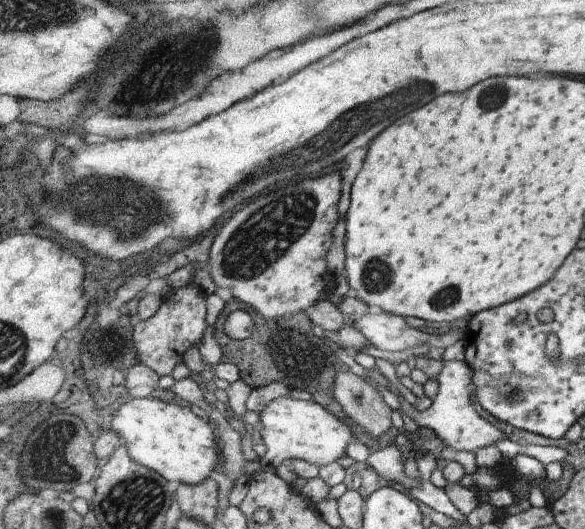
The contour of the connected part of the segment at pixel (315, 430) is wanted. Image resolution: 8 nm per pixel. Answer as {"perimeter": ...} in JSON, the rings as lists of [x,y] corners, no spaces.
{"perimeter":[[[289,396],[277,398],[262,411],[261,421],[264,426],[262,437],[268,447],[268,454],[263,456],[262,462],[275,467],[283,464],[284,460],[299,458],[320,468],[336,463],[346,454],[348,446],[356,442],[354,432],[346,422],[313,400],[294,400]]]}

